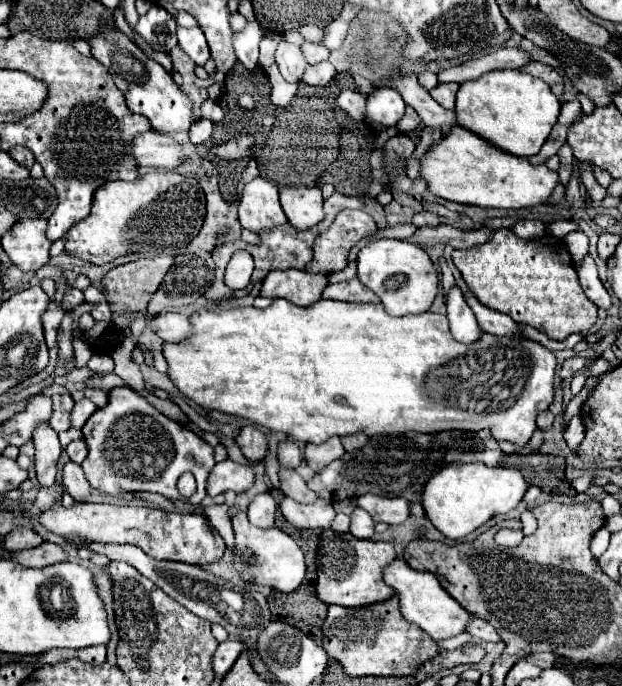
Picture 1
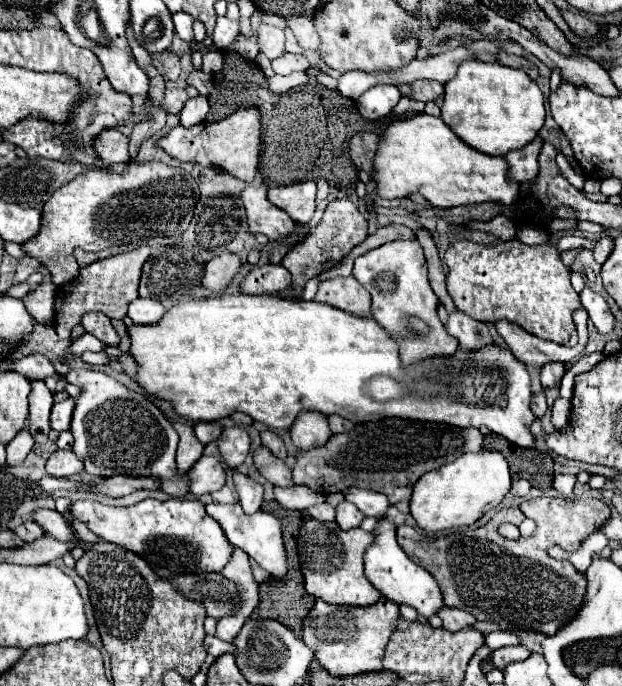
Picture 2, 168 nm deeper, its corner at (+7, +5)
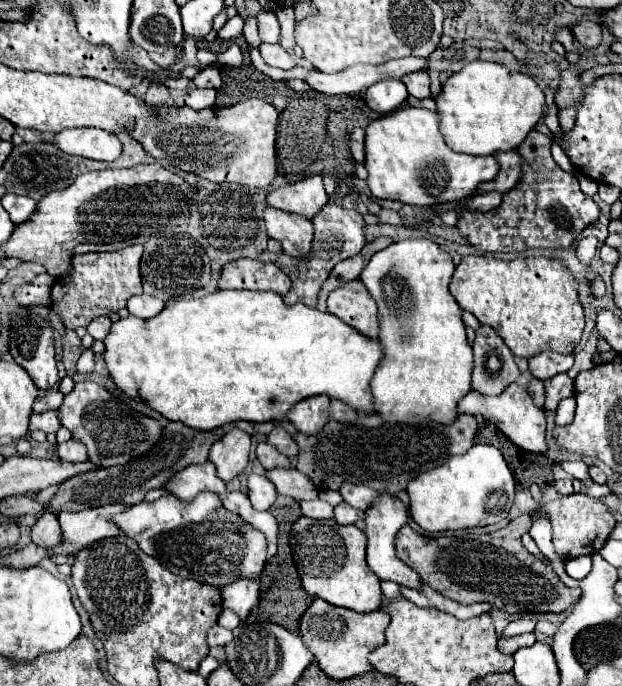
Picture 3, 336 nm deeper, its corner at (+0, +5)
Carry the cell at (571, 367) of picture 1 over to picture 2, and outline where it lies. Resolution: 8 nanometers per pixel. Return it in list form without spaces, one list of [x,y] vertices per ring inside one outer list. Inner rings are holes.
[[[548,362],[548,364],[542,368],[542,374],[540,374],[542,386],[544,386],[544,388],[556,386],[556,376],[560,378],[562,374],[564,374],[564,364],[562,364],[562,362]]]

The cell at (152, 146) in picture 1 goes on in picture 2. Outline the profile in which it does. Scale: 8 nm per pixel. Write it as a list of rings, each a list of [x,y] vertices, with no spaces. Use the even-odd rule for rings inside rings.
[[[106,130],[102,132],[102,136],[98,138],[98,144],[96,146],[96,152],[98,156],[102,154],[104,160],[108,160],[108,164],[116,164],[116,162],[124,162],[128,164],[132,158],[130,158],[130,152],[128,152],[128,136],[124,136],[122,132],[118,130]]]

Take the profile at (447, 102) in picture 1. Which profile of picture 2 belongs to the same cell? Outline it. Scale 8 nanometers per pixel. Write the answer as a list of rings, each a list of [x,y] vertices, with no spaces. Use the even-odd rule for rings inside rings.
[[[418,80],[412,84],[414,88],[414,98],[420,102],[438,102],[444,94],[444,86],[440,82],[430,82],[430,80]]]

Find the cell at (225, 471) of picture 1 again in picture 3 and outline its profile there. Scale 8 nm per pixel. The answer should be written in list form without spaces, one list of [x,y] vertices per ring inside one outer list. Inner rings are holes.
[[[207,460],[205,464],[193,464],[171,476],[171,480],[165,484],[165,490],[177,500],[189,502],[199,492],[215,492],[215,494],[225,492],[225,482],[217,478],[215,466]]]

